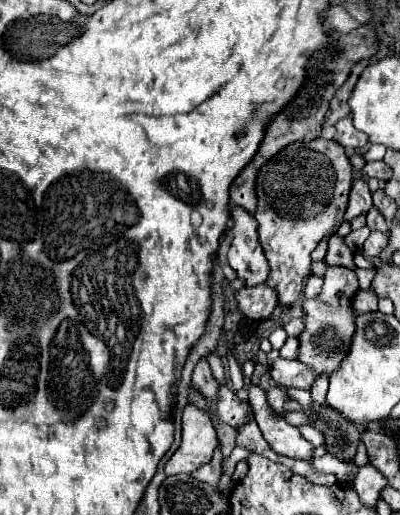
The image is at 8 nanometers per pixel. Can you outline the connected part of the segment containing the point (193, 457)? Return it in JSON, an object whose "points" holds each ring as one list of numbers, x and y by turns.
{"points":[[187,405,183,409,181,425,183,425,181,445,165,465,167,475,193,473,199,465,203,465,211,459,213,449,217,447,215,427,213,427,209,415,205,411,201,411,199,407]]}

